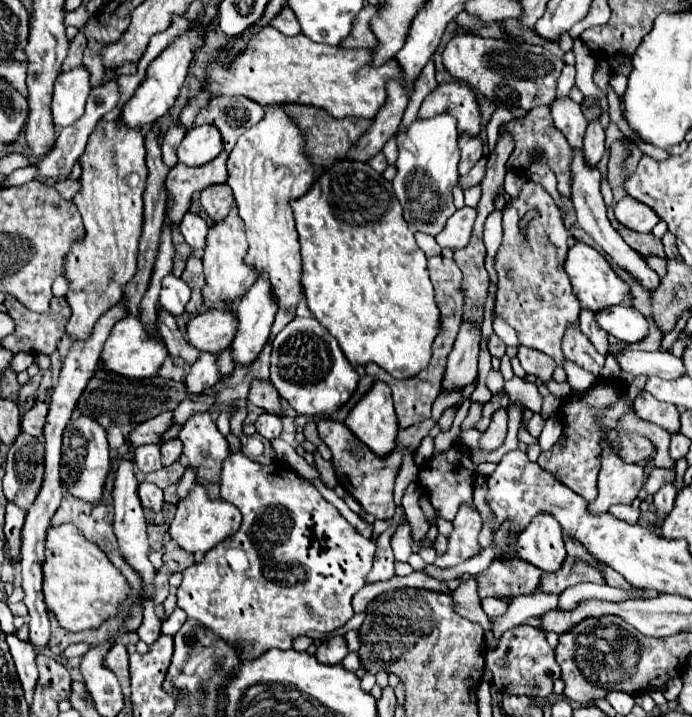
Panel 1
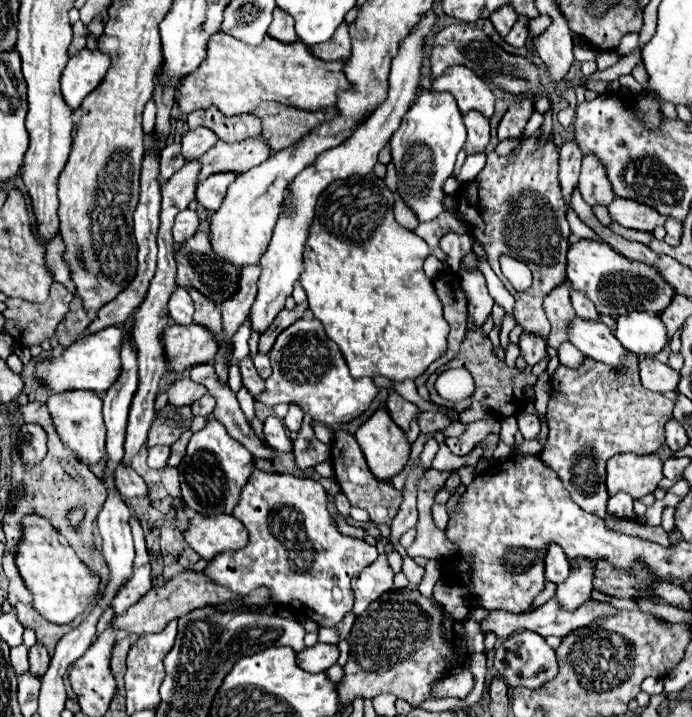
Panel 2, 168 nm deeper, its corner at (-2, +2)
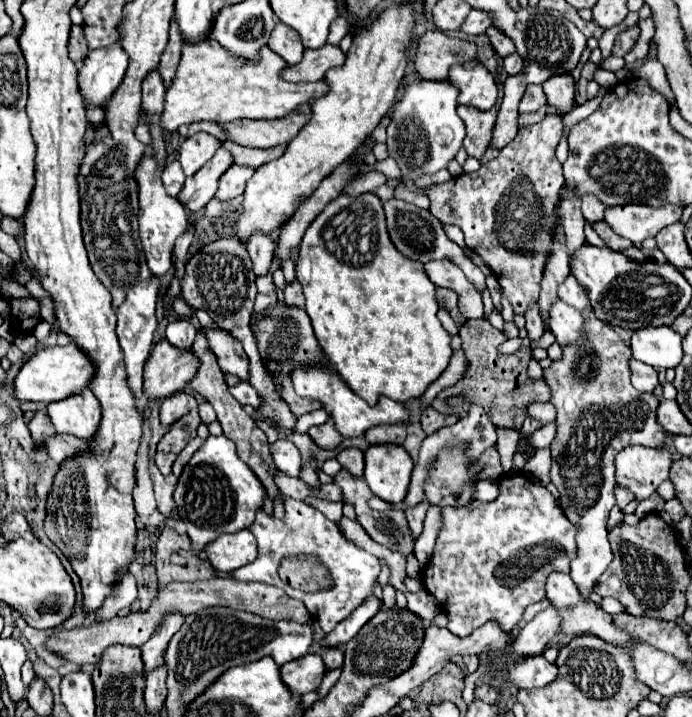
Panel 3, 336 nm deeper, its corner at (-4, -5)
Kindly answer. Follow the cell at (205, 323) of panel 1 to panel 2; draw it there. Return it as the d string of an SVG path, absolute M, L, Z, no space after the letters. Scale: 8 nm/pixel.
M196 322L188 326L168 326L162 342L174 372L184 372L186 368L202 362L210 364L218 352L218 340L214 334Z

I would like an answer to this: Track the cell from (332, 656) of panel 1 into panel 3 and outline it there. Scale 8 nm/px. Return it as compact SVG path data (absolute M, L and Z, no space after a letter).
M304 655L280 667L280 679L294 695L316 691L322 677L324 677L324 661L320 655Z

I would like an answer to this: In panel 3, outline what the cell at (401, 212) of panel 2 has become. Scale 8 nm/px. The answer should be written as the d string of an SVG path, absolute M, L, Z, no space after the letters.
M390 199L384 203L384 213L386 213L386 227L388 227L388 235L394 243L394 247L408 259L412 261L418 261L418 263L426 263L426 261L432 261L432 259L448 259L452 261L454 265L458 265L466 279L478 289L478 291L484 291L486 287L486 279L484 279L484 273L464 255L464 251L446 237L444 233L444 227L442 223L428 211L428 209L420 209L412 203L406 203L406 201L400 201L400 199Z

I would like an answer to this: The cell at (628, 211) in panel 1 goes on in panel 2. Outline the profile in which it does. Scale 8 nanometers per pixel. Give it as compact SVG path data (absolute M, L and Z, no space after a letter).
M616 196L608 204L608 210L610 210L612 220L624 228L652 232L656 226L662 226L666 222L666 216L658 214L654 208L648 208L636 200L628 200L620 196Z

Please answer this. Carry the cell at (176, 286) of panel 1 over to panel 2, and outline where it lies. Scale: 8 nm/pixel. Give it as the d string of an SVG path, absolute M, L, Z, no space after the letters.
M176 286L176 290L172 292L172 296L168 300L168 310L170 310L170 318L176 324L190 324L192 322L194 302L192 302L192 298L190 298L186 288Z

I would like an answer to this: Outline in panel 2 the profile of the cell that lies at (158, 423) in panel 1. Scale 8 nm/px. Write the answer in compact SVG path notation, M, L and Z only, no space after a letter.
M166 404L154 424L150 426L150 432L148 432L148 446L156 446L156 444L174 444L188 428L190 428L190 422L192 422L192 412L190 412L190 406L172 406L172 404Z

